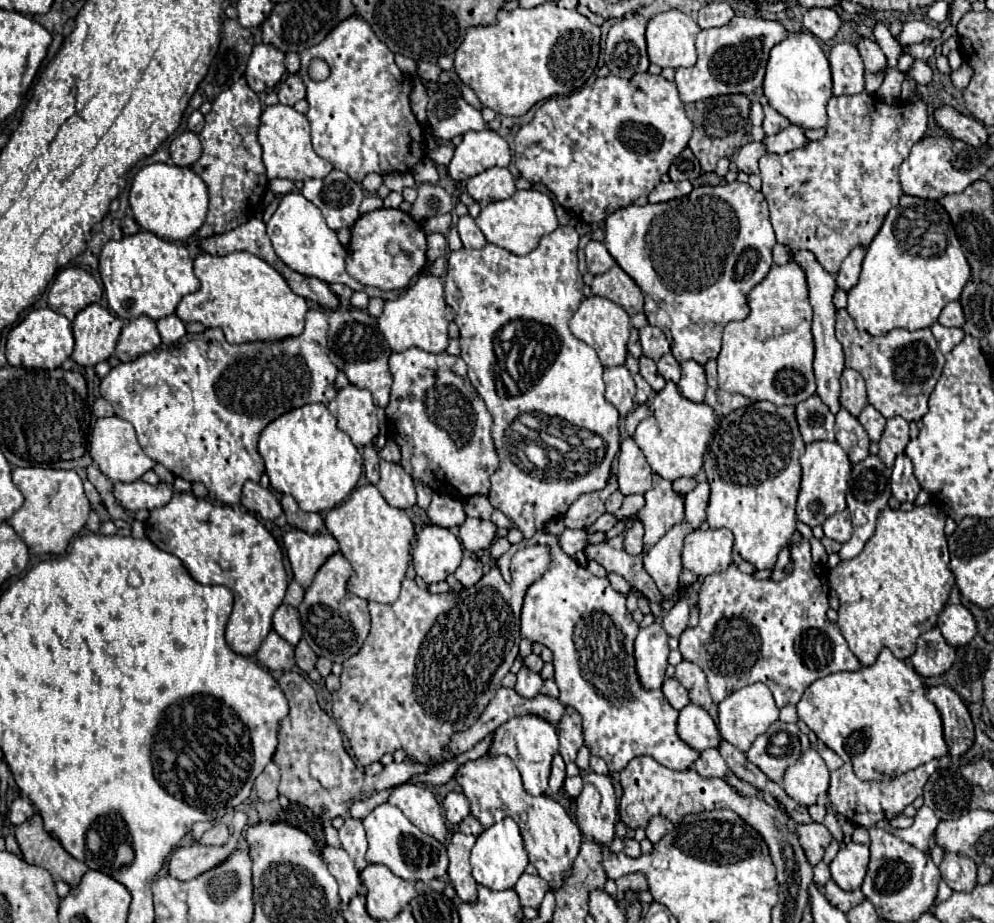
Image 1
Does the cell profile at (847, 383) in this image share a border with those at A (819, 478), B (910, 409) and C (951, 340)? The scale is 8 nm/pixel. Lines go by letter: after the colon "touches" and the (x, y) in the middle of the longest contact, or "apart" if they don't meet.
A: apart
B: touches (863, 379)
C: apart

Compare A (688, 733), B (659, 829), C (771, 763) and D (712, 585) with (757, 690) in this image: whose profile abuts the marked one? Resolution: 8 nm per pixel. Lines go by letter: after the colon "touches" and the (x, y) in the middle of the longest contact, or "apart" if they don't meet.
A: touches (718, 731)
B: apart
C: touches (761, 734)
D: touches (751, 684)

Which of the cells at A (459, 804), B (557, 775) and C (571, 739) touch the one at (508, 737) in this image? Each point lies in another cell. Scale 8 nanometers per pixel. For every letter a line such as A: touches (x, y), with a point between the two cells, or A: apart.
A: apart
B: touches (549, 772)
C: touches (558, 738)

